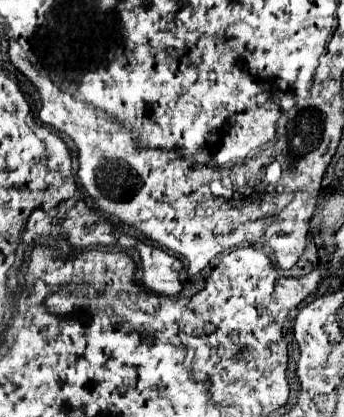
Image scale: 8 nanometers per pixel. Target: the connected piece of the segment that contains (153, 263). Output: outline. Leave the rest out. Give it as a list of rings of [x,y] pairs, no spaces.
[[[157,247],[143,249],[141,253],[141,285],[161,293],[161,295],[175,295],[181,291],[181,279],[179,273],[183,269],[183,263]]]

